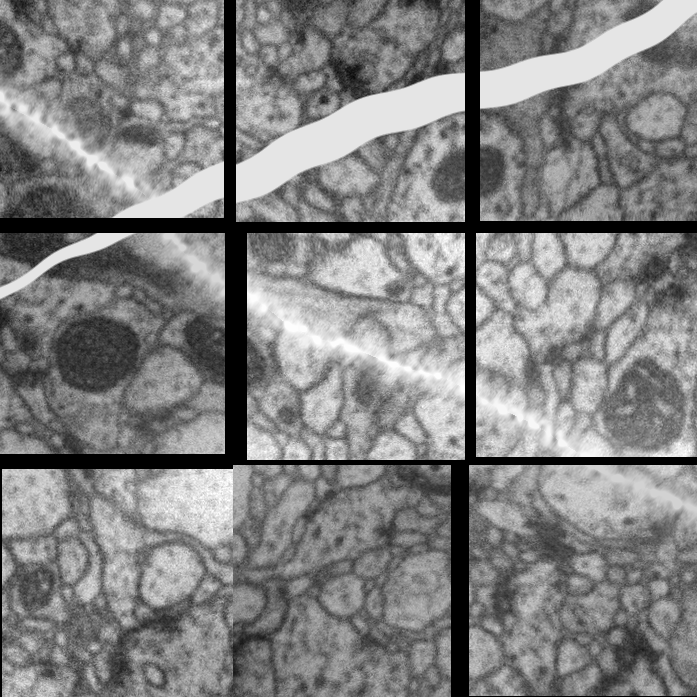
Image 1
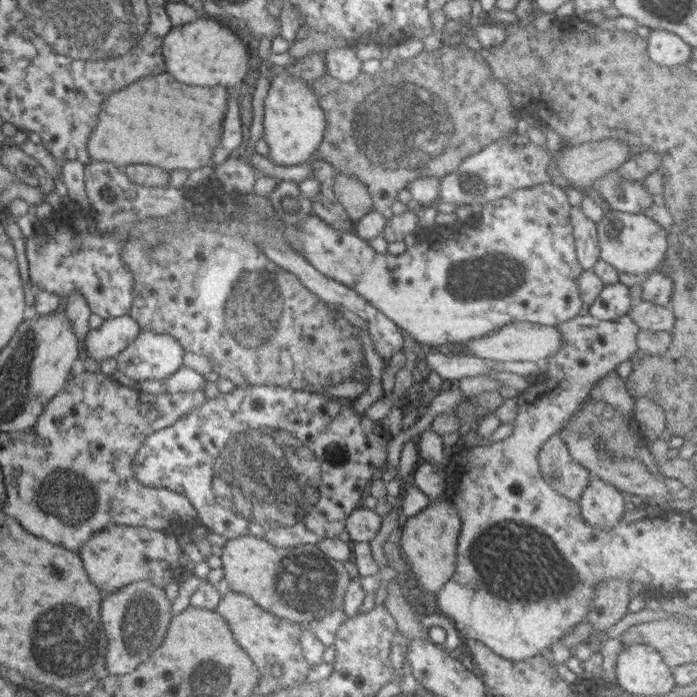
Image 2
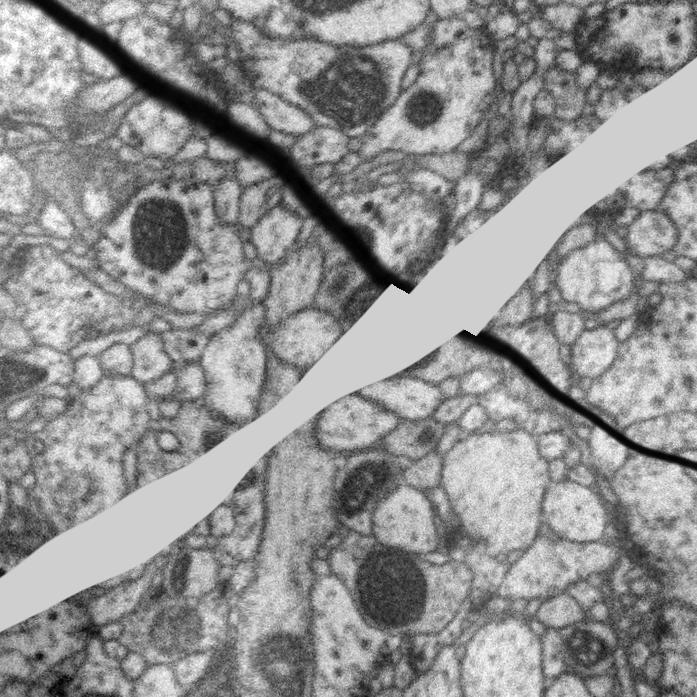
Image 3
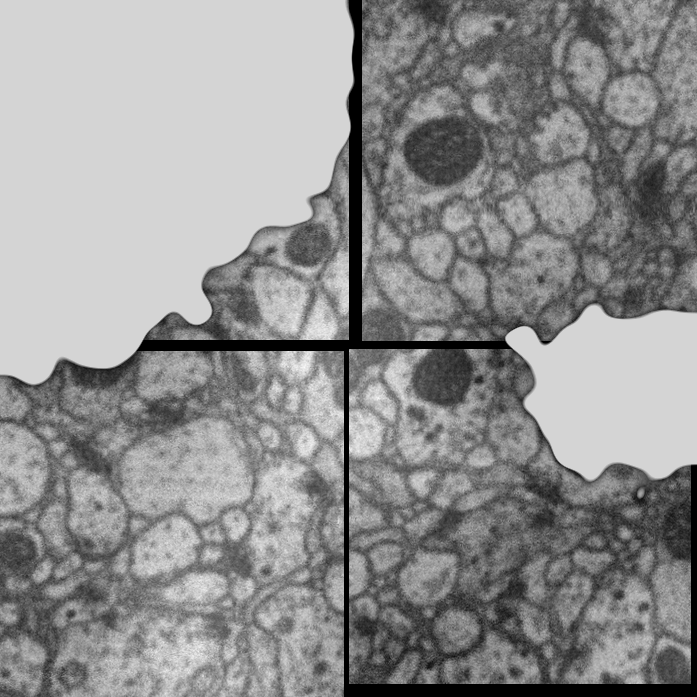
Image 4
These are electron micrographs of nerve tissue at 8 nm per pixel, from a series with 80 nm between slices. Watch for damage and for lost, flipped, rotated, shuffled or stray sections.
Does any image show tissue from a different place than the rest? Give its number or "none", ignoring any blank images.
2

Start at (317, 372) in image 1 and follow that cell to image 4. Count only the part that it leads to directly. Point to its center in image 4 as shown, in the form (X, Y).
(280, 299)

